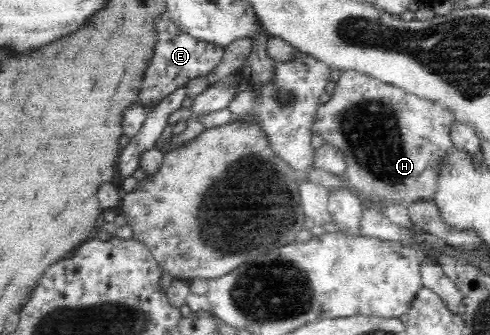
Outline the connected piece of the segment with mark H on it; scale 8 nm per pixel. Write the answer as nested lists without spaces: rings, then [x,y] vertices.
[[[353,69],[342,71],[342,76],[340,76],[340,80],[336,83],[335,89],[330,100],[324,106],[320,104],[318,111],[315,113],[314,120],[310,122],[310,131],[312,131],[312,134],[320,134],[326,144],[340,149],[340,152],[342,152],[347,161],[346,176],[350,185],[354,186],[360,193],[360,196],[364,198],[385,198],[385,200],[391,200],[405,207],[410,202],[416,202],[416,200],[432,201],[435,186],[435,168],[436,164],[438,164],[438,158],[443,156],[454,145],[450,140],[450,124],[455,120],[454,114],[448,108],[444,107],[444,105],[438,103],[438,101],[422,99],[413,94],[408,94],[401,88],[396,88],[392,84],[382,83],[365,73],[360,73]]]

